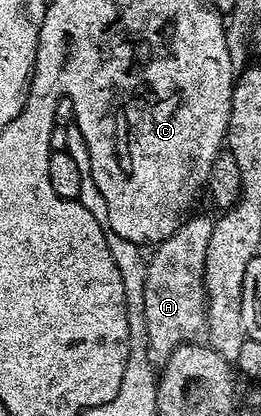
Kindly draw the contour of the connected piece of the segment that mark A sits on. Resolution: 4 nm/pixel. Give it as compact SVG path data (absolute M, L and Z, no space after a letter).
M189 215L176 232L157 243L147 257L144 313L148 335L148 359L163 362L179 344L195 341L205 331L206 290L204 263L213 217Z

